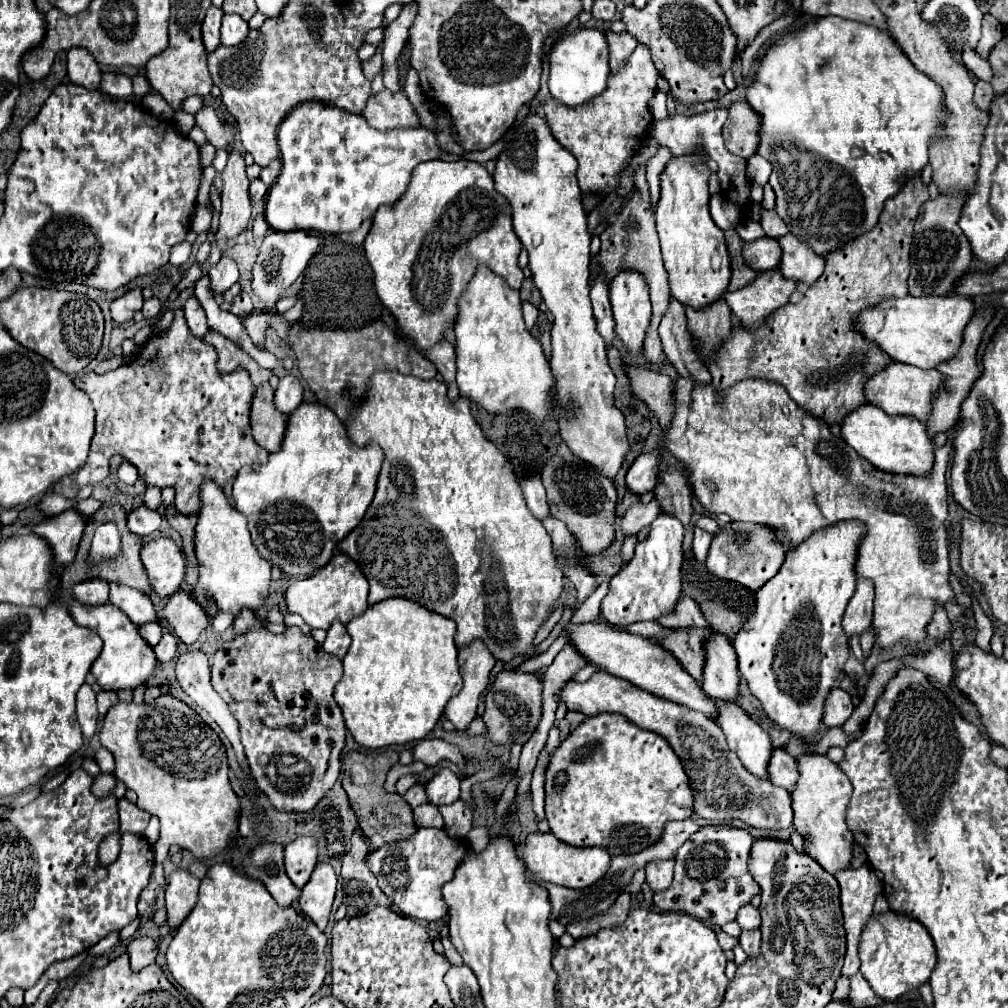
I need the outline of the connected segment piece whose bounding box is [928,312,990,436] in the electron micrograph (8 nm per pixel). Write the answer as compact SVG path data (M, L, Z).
M976 312L974 318L970 320L970 324L968 324L966 330L964 330L964 342L962 342L960 352L956 354L956 358L952 358L950 362L938 366L938 370L948 376L948 384L946 384L946 388L944 388L938 396L934 396L934 400L932 400L932 418L930 418L930 422L928 422L928 434L930 434L930 436L934 436L936 432L946 432L946 430L958 420L958 416L960 416L960 404L968 398L970 386L980 378L980 372L978 372L978 368L976 368L976 348L978 348L978 344L980 344L980 340L982 340L982 332L984 332L984 328L986 328L988 322L990 322L990 312L982 312L982 314Z

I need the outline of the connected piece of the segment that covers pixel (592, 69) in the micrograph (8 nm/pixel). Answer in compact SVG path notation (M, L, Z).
M578 28L574 34L568 34L560 40L550 54L550 94L560 100L564 106L578 108L584 102L596 98L604 92L610 78L608 64L608 40L606 34L594 28Z

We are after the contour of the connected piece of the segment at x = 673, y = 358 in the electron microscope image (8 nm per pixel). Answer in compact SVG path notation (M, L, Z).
M670 300L670 308L666 310L664 320L660 322L660 338L668 360L678 370L680 376L686 376L700 384L712 382L710 372L706 372L704 370L706 366L702 366L700 360L696 358L696 350L686 330L684 306L680 306L680 302L676 300Z

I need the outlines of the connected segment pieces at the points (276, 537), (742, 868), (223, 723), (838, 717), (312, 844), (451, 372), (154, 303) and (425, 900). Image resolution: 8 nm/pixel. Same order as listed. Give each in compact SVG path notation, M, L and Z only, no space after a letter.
M302 402L288 418L282 448L270 454L266 464L246 466L236 474L232 500L248 518L260 556L290 576L308 576L332 558L336 544L364 518L382 460L376 444L366 448L352 444L346 426L330 408Z
M732 824L704 826L694 832L676 854L672 888L654 894L654 904L666 912L684 912L712 926L734 922L738 910L760 892L748 872L748 852L754 838L746 828Z
M184 652L178 656L176 662L176 678L180 682L180 686L184 688L184 692L200 706L204 708L212 720L222 728L222 732L226 734L226 738L230 740L240 770L244 774L250 774L250 768L246 764L246 756L244 756L244 748L240 744L240 728L236 724L236 718L232 716L232 712L228 712L228 706L220 700L220 696L216 696L216 690L210 684L210 666L208 660L202 652Z
M834 688L828 698L826 698L826 704L824 704L824 724L826 726L842 726L850 714L854 712L854 704L852 704L852 698L846 690L842 688Z
M300 836L284 848L284 864L286 874L294 882L296 888L304 888L310 880L310 874L316 866L318 848L316 840L310 836Z
M442 340L440 344L426 350L424 356L430 358L436 364L438 372L442 374L444 382L448 384L448 398L456 402L460 398L460 390L458 390L458 384L456 384L456 360L454 360L452 344L448 340Z
M156 296L148 298L148 300L144 302L144 306L142 306L142 314L144 314L144 318L154 318L160 310L162 310L162 302L160 302Z
M416 828L412 836L386 842L382 848L368 852L366 864L378 880L378 886L390 896L396 908L410 918L440 920L448 914L442 896L442 884L454 878L456 868L464 860L468 846L464 840L452 840L442 828Z

